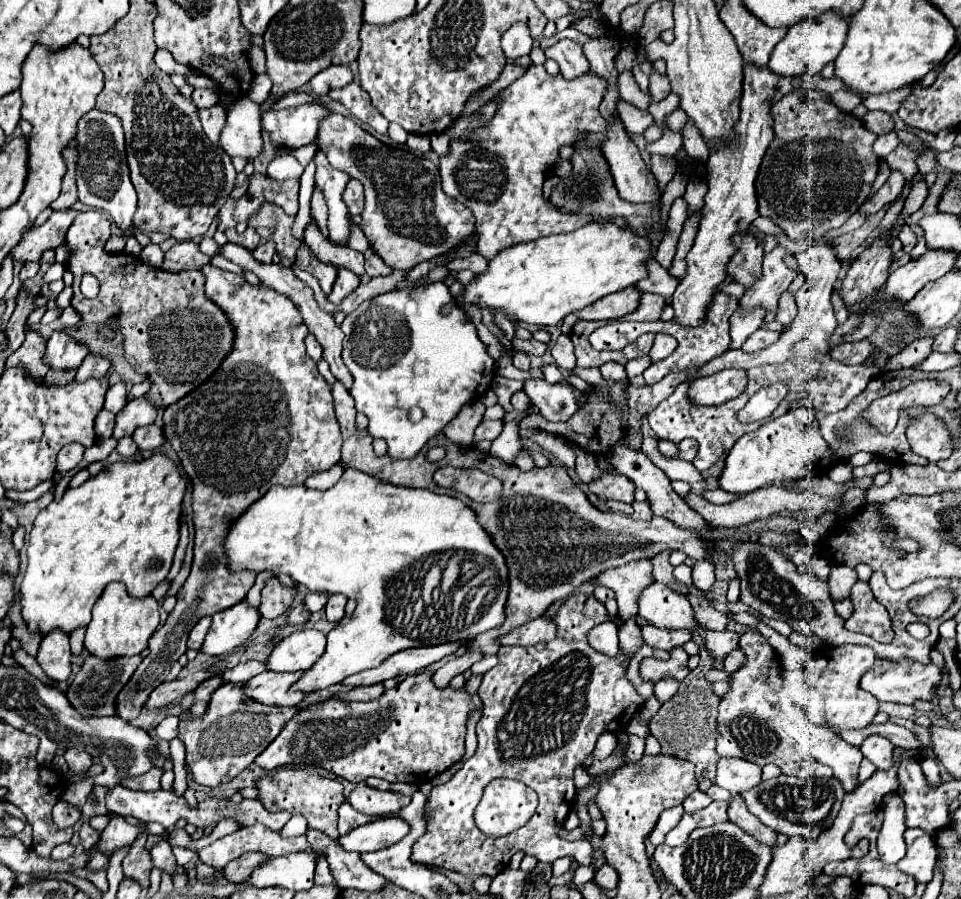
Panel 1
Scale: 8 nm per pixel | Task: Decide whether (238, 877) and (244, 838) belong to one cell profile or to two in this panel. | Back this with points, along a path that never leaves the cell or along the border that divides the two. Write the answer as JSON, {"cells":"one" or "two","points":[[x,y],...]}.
{"cells":"two","points":[[221,871],[228,864],[230,864],[231,861],[234,861],[235,859],[242,857],[245,853],[261,852],[266,853],[269,857]]}

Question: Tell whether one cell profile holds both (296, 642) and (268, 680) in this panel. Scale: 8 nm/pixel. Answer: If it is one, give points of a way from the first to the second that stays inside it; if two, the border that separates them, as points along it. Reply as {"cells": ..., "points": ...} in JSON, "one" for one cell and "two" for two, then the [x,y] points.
{"cells":"two","points":[[267,670],[278,672],[304,672]]}

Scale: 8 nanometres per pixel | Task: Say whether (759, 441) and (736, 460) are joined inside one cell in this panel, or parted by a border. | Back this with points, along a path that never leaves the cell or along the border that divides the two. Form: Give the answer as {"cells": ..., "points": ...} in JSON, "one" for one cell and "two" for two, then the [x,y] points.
{"cells":"one","points":[[747,450]]}

